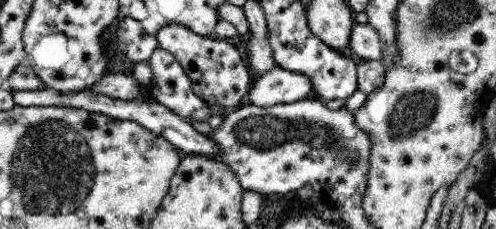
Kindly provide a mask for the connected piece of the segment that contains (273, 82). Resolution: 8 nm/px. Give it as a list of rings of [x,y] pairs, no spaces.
[[[276,67],[252,83],[246,101],[256,107],[272,107],[290,105],[312,97],[314,87],[310,87],[310,79],[304,73],[294,73]]]

